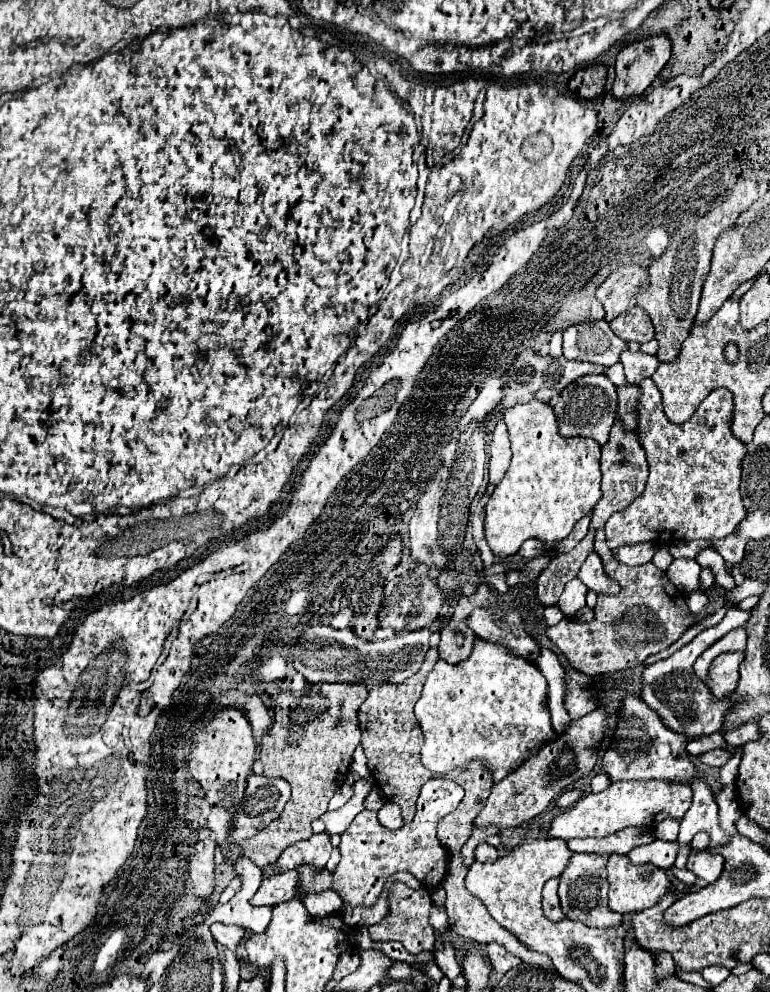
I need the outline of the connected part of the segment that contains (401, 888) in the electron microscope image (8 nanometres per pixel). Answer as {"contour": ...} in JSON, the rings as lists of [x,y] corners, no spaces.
{"contour":[[[394,883],[390,889],[390,913],[376,925],[370,925],[370,937],[374,943],[380,941],[400,941],[408,953],[418,955],[420,951],[426,949],[434,949],[434,941],[436,935],[428,923],[428,911],[430,911],[432,899],[428,889],[418,889],[412,891],[410,887],[406,887],[404,883]]]}

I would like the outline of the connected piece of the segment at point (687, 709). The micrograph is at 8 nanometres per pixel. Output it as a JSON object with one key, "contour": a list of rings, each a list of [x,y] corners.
{"contour":[[[728,601],[725,604],[727,611],[724,615],[724,621],[702,631],[688,645],[684,645],[680,651],[676,651],[668,659],[658,661],[654,665],[648,665],[642,673],[640,697],[654,711],[658,711],[658,715],[664,719],[664,723],[668,723],[668,727],[672,727],[674,731],[680,731],[688,737],[702,737],[702,735],[710,735],[710,733],[718,731],[722,725],[722,719],[730,707],[730,699],[712,697],[710,689],[704,683],[700,683],[692,671],[692,665],[698,659],[698,655],[701,655],[732,629],[744,626],[750,619],[752,611],[742,611],[734,602]]]}

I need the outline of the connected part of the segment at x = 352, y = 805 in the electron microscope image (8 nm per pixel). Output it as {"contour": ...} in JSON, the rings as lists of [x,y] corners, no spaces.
{"contour":[[[362,783],[362,787],[360,785],[354,785],[354,797],[344,805],[344,807],[340,807],[340,809],[336,809],[336,811],[326,811],[320,819],[326,823],[326,831],[330,833],[330,835],[340,835],[340,833],[344,833],[346,831],[346,827],[354,821],[354,817],[360,813],[360,811],[364,811],[364,797],[360,797],[360,795],[366,795],[368,793],[368,783]]]}

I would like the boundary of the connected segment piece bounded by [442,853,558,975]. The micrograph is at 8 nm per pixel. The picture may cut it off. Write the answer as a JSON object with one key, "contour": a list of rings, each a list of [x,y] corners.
{"contour":[[[460,853],[452,855],[452,863],[448,865],[448,879],[444,879],[444,883],[442,883],[442,887],[446,889],[446,895],[448,895],[448,897],[446,897],[446,911],[448,911],[448,917],[450,917],[450,929],[452,929],[454,933],[458,933],[458,935],[462,935],[462,937],[468,937],[468,939],[474,939],[474,941],[478,941],[478,943],[496,941],[498,945],[506,947],[512,955],[520,957],[524,963],[538,963],[542,969],[546,969],[546,971],[558,975],[556,969],[554,969],[554,965],[552,965],[552,961],[548,961],[548,955],[530,951],[524,943],[520,943],[520,939],[518,939],[516,935],[510,935],[510,931],[506,931],[504,927],[500,927],[500,925],[492,919],[492,915],[486,911],[486,907],[484,907],[484,903],[482,903],[480,899],[476,899],[474,895],[470,895],[470,893],[466,891],[466,887],[464,887],[464,875],[466,875],[466,871],[468,871],[468,869],[462,865]]]}

